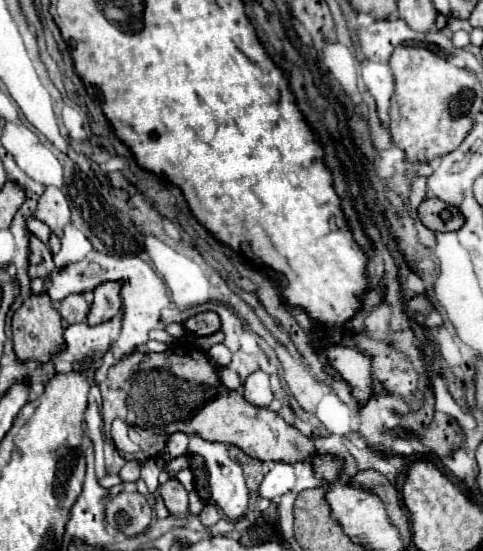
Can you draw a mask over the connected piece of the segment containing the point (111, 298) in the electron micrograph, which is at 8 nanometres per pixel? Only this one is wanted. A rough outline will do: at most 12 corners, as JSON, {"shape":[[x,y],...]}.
{"shape":[[123,281],[95,287],[89,325],[109,321],[121,309]]}

